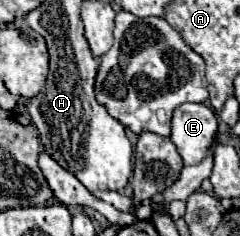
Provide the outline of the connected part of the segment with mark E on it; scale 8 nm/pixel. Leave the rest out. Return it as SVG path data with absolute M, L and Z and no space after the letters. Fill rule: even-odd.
M183 104L175 108L175 114L171 118L171 142L177 146L179 156L183 158L183 164L199 164L205 158L205 152L211 144L211 140L217 134L217 116L207 104Z

